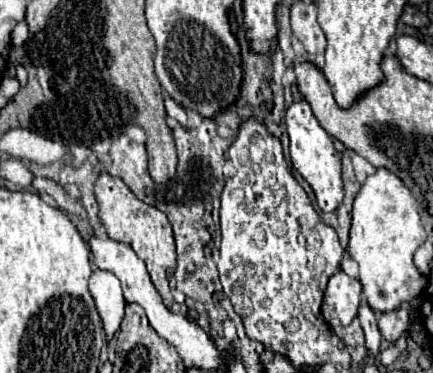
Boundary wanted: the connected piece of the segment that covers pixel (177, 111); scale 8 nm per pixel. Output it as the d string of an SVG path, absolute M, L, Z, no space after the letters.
M165 96L165 108L167 108L167 114L171 116L171 118L175 118L185 130L189 130L189 120L187 120L187 114L185 114L185 110L175 102L175 100L171 100L169 96Z

